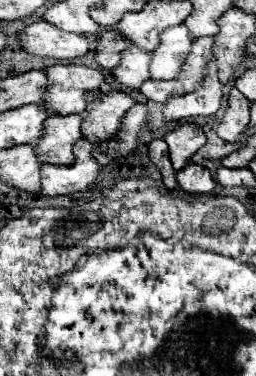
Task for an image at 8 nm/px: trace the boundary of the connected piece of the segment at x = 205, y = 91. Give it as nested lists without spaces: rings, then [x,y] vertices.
[[[212,60],[208,64],[208,76],[204,78],[204,86],[186,96],[170,98],[164,106],[166,120],[180,120],[190,116],[212,116],[218,112],[222,102],[222,82],[218,80],[218,66]]]

